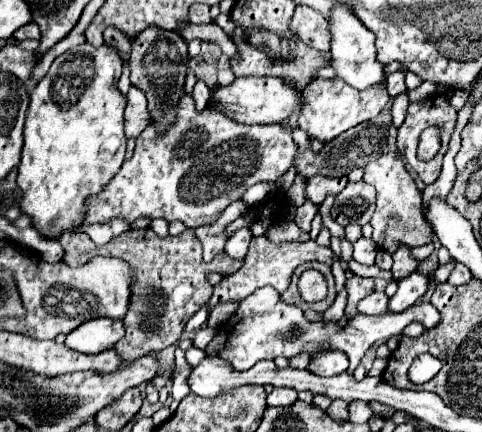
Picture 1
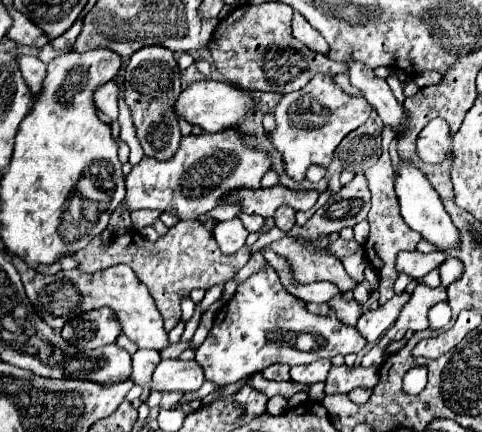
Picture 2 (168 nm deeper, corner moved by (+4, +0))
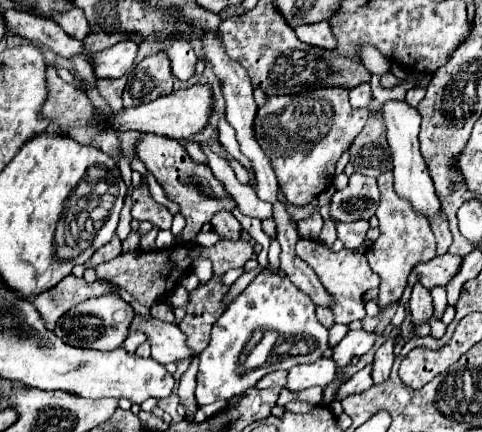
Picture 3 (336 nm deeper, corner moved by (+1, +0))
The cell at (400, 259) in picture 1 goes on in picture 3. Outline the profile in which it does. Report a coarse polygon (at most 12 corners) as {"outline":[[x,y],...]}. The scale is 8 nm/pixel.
{"outline":[[443,254],[415,264],[425,288],[445,286],[457,274],[461,256]]}

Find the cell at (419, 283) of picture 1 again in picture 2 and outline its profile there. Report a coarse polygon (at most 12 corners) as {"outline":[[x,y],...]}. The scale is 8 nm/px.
{"outline":[[396,294],[388,304],[356,322],[364,340],[374,344],[396,322],[408,298]]}

